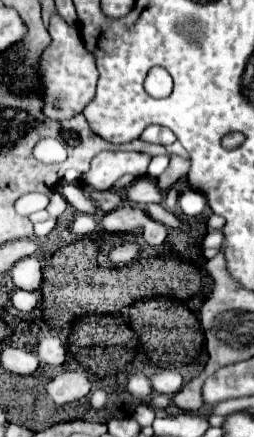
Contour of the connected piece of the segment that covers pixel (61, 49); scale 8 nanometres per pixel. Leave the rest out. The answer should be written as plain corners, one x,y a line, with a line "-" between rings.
50,24
48,28
52,42
44,50
42,56
42,82
46,88
44,94
44,114
52,120
66,120
74,114
80,114
84,106
94,98
96,82
98,82
98,70
94,64
94,56
84,48
84,42
80,38
78,28
68,24

